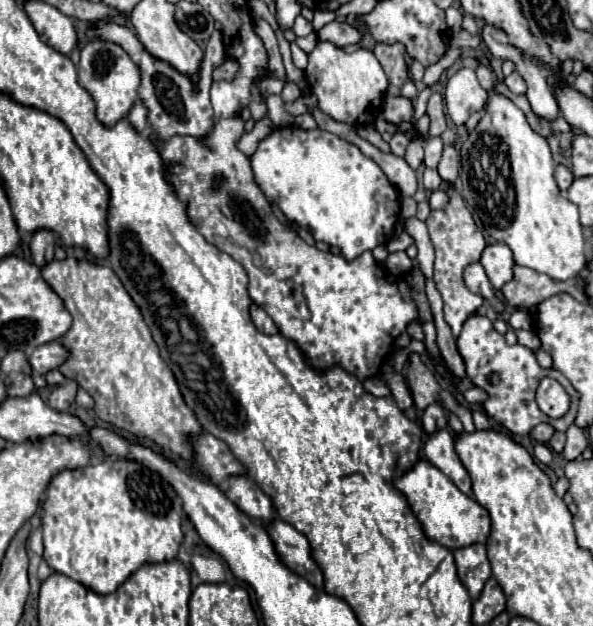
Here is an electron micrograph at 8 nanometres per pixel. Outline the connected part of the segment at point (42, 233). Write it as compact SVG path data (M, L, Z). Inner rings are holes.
M39 229L31 235L31 253L35 265L45 265L47 261L53 259L55 251L55 233L49 229Z

